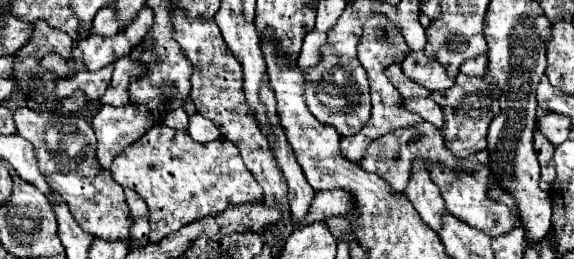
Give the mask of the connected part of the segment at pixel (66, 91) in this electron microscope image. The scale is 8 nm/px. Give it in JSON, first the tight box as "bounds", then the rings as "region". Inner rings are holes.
{"bounds":[58,64,114,100],"region":[[[108,64],[102,68],[102,72],[78,72],[72,80],[58,84],[58,98],[66,98],[72,94],[72,90],[82,90],[90,100],[96,100],[104,94],[104,90],[110,84],[110,76],[114,72],[114,64]]]}

